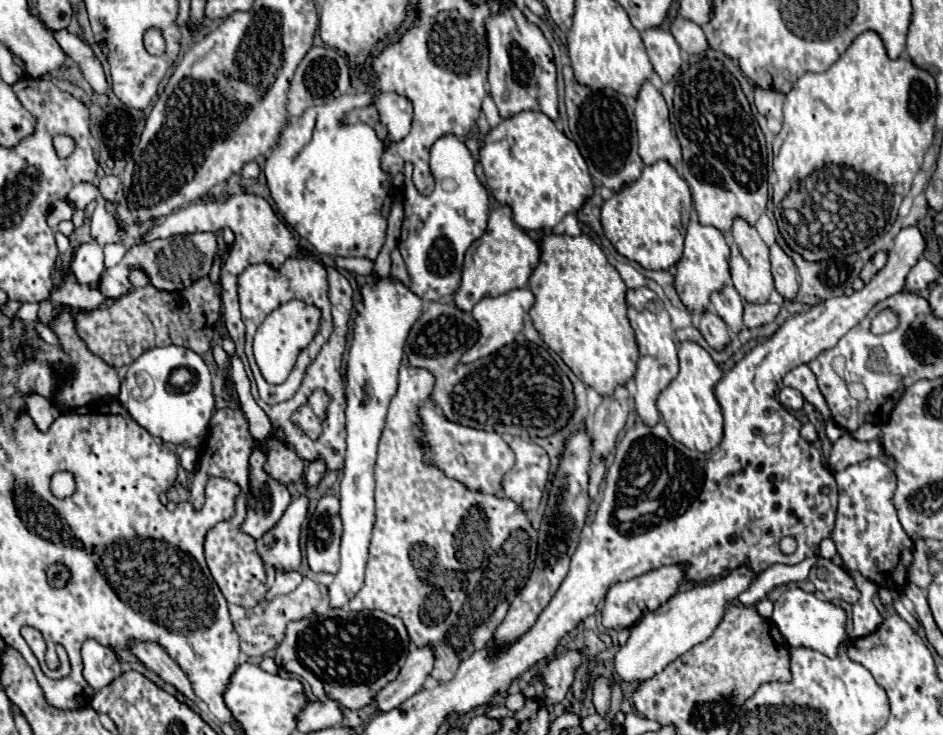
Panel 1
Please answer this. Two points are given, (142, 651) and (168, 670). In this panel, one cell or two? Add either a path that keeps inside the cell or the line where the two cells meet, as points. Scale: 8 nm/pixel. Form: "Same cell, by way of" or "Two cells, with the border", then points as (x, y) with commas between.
Same cell, by way of (153, 662)

